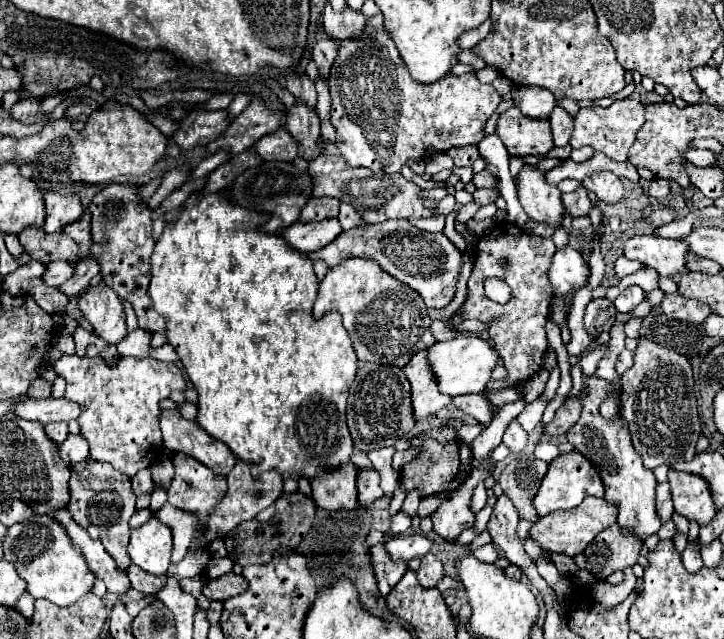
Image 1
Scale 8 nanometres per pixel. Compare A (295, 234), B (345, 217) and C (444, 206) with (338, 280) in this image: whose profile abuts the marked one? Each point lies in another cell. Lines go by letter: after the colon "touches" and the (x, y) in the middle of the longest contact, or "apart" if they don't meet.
A: apart
B: apart
C: apart

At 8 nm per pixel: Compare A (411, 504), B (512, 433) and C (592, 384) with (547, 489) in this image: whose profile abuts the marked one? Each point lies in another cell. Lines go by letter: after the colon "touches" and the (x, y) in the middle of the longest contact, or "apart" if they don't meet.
A: apart
B: apart
C: touches (594, 468)

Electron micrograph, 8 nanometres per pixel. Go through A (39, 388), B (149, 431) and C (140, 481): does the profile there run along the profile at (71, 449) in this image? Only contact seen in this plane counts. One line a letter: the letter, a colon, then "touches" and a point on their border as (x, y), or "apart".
A: apart
B: touches (87, 443)
C: apart

